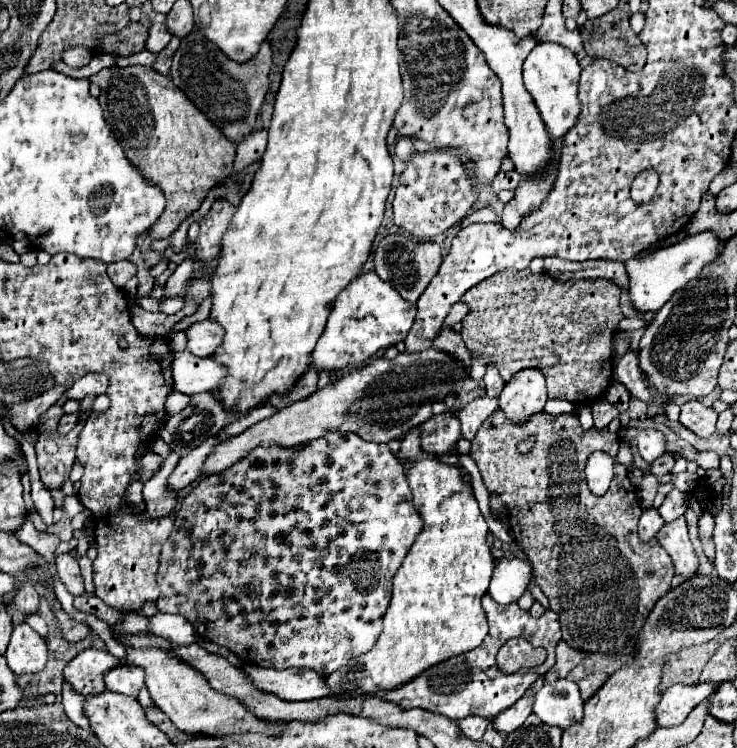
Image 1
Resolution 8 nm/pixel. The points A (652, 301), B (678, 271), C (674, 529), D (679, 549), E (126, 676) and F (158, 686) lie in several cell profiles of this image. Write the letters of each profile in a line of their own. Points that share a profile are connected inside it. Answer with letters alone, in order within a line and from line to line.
A B
C D
E
F

